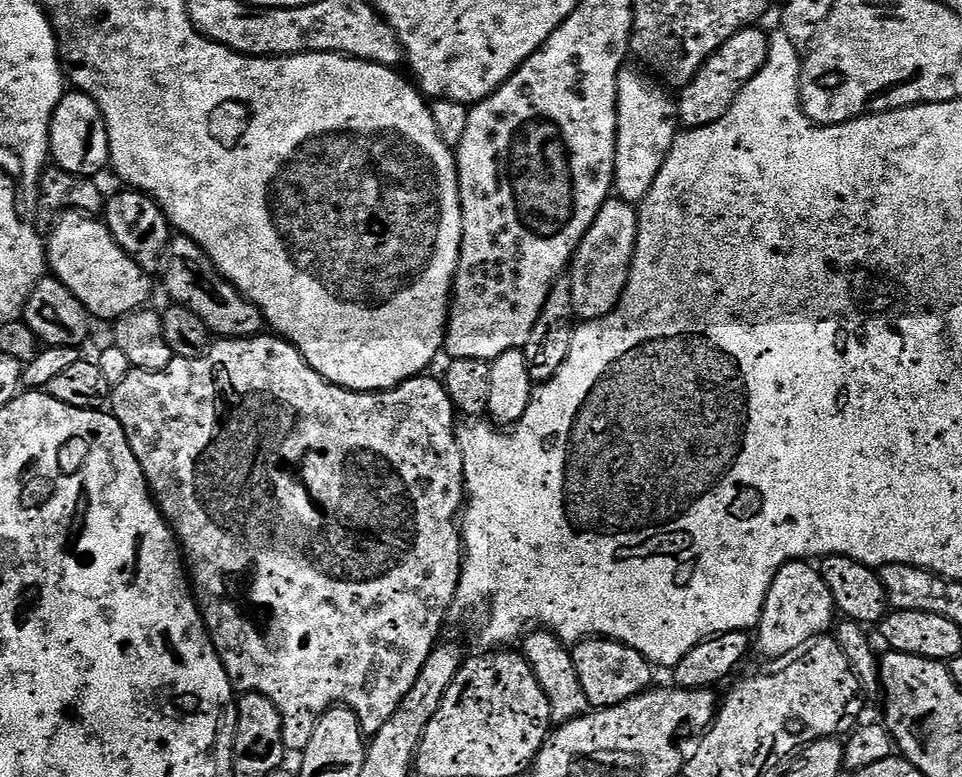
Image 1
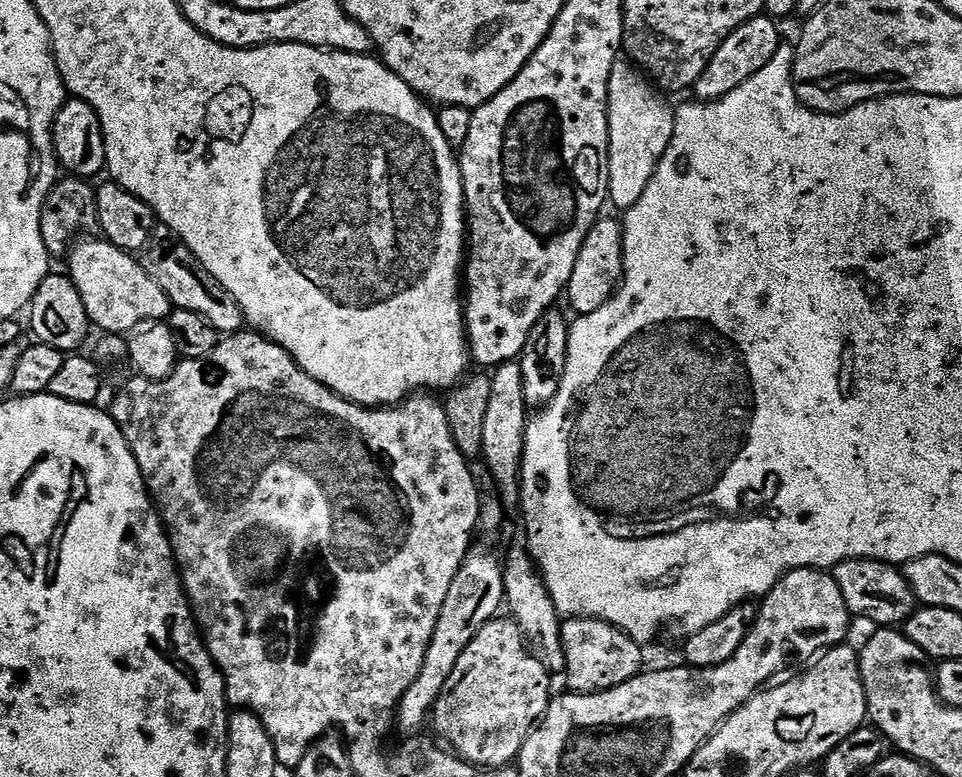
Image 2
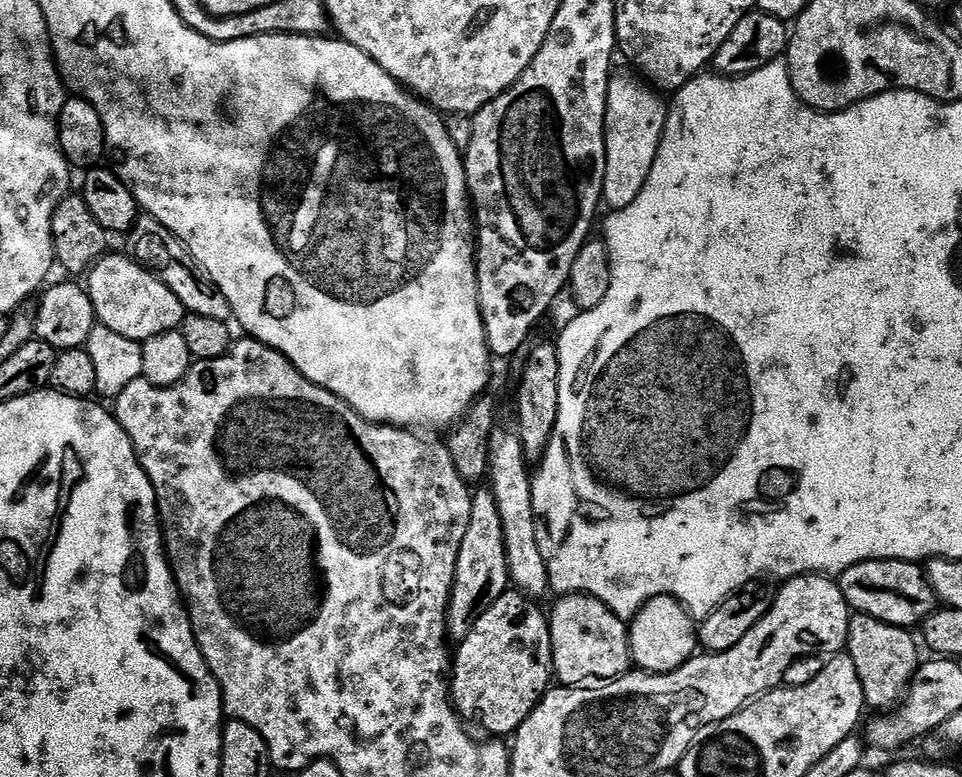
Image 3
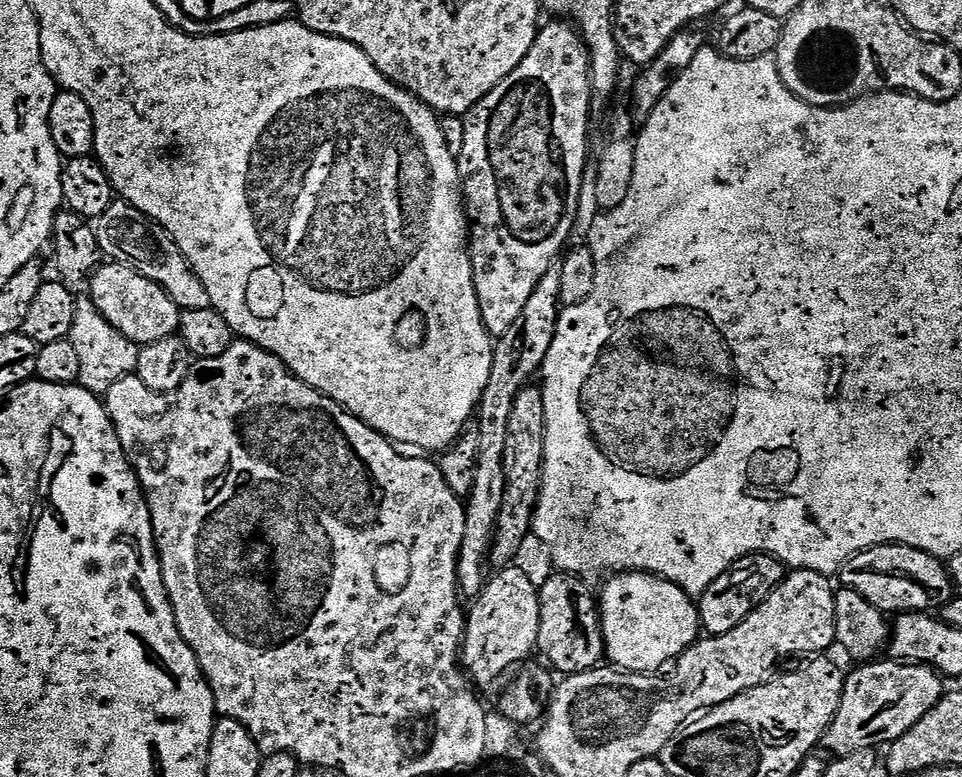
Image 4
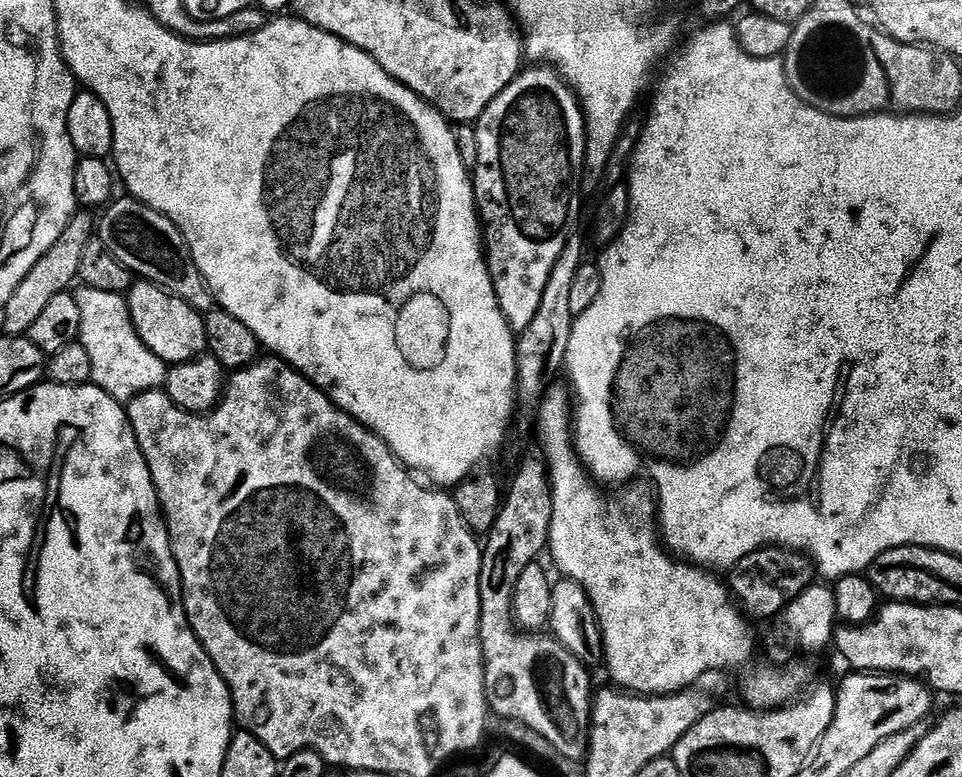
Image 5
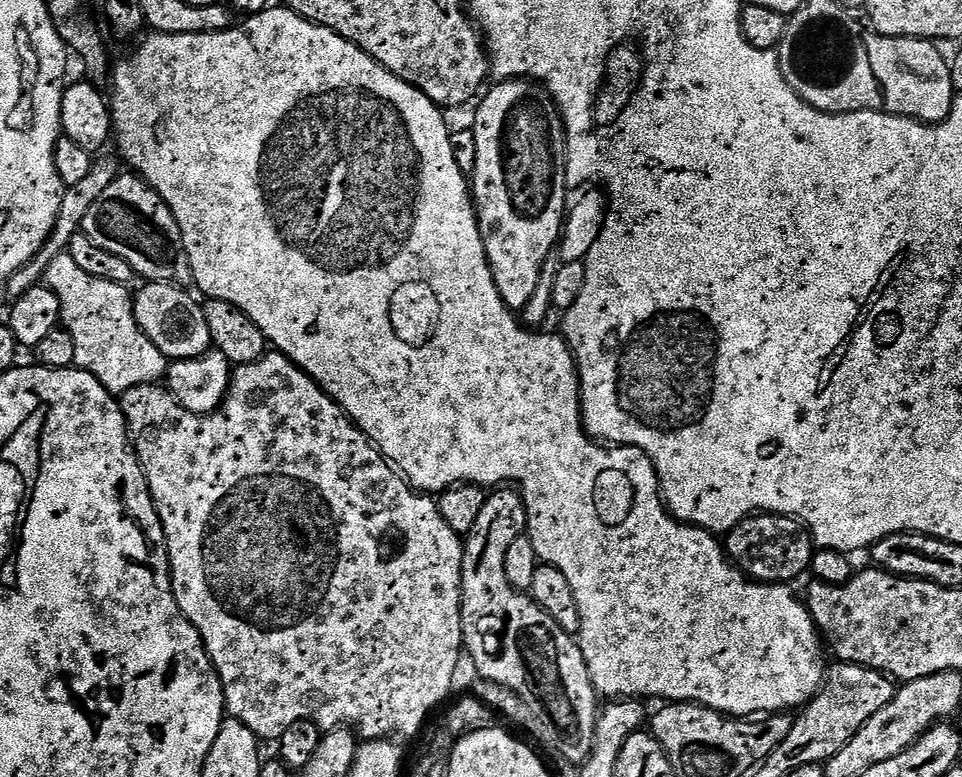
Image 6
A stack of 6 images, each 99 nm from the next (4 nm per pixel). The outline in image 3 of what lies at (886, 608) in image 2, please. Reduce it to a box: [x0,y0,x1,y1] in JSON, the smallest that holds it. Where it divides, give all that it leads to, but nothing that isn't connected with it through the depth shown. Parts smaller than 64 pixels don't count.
[838,560,938,630]

